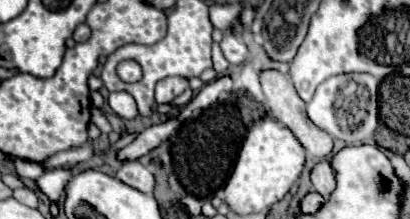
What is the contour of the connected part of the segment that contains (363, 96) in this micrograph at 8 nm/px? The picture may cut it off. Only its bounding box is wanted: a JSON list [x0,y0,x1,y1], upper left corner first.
[307,73,379,143]

